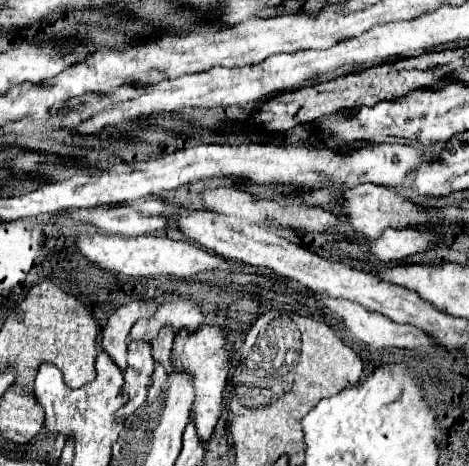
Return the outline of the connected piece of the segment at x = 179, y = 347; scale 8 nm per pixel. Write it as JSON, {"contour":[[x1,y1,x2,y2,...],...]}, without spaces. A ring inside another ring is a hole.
{"contour":[[205,325,201,329,189,331,181,329,175,335,173,343,173,355,171,361,177,369,193,371,195,375,195,403,191,409,191,415,197,423,197,435,201,441,207,441,213,433,213,427,221,415,221,403,223,403,223,389,227,385,227,377,231,371,231,355,227,351,227,333,221,327]]}

